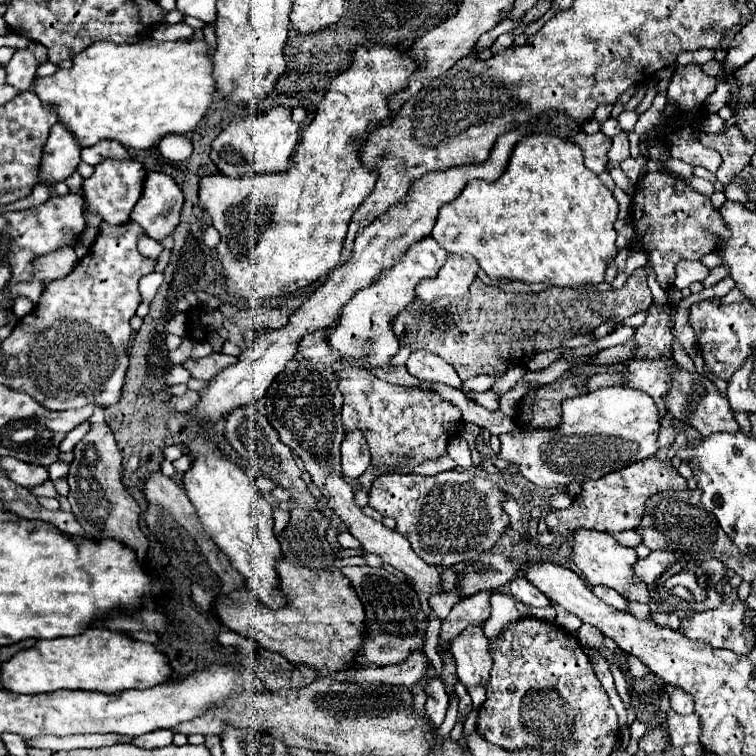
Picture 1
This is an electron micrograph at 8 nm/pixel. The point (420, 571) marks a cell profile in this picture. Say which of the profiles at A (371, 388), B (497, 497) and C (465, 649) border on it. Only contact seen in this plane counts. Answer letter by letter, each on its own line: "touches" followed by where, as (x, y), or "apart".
A: touches (341, 395)
B: touches (415, 551)
C: apart

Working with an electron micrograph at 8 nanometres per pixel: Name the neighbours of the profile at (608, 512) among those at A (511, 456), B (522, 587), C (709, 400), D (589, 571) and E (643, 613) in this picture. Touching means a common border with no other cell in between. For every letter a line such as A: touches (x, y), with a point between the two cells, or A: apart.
A: touches (630, 463)
B: apart
C: touches (676, 419)
D: touches (590, 529)
E: apart

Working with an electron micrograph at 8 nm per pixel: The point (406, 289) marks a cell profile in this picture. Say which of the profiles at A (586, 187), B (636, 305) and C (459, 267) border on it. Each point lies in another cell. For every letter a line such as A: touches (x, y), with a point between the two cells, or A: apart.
A: touches (439, 244)
B: touches (396, 319)
C: touches (429, 278)

